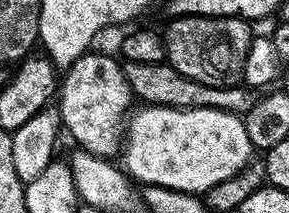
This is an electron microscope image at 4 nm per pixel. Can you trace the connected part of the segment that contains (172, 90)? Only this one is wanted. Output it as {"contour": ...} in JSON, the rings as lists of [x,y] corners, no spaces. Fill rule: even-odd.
{"contour":[[[165,60],[157,64],[137,64],[136,62],[124,61],[122,68],[127,77],[127,83],[131,85],[132,95],[138,101],[140,98],[140,103],[149,106],[168,106],[178,110],[213,108],[244,116],[250,112],[257,99],[256,91],[243,84],[233,86],[197,84],[197,80],[189,80],[189,76],[181,76],[181,72],[177,72],[177,68],[173,68]]]}

